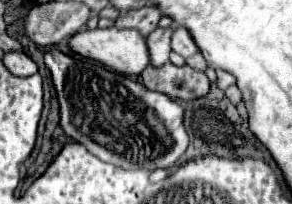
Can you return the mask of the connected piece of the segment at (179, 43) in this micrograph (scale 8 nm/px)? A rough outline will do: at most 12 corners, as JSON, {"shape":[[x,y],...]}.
{"shape":[[184,27],[172,33],[172,51],[184,59],[198,53]]}

